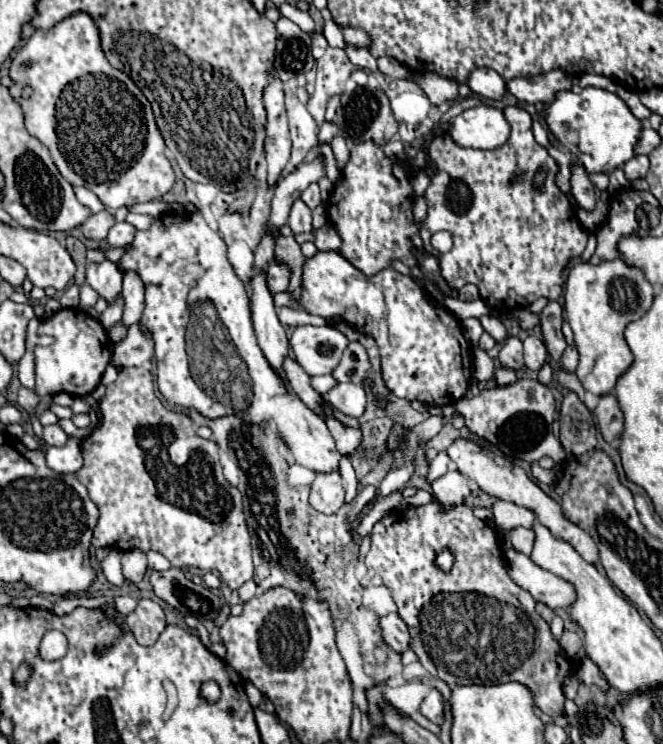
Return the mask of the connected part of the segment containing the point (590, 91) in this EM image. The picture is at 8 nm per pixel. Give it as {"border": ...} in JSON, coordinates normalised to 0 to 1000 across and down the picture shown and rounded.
{"border":[[[879,118],[876,124],[846,121],[837,126],[837,134],[819,145],[819,159],[828,172],[855,172],[870,177],[870,215],[882,223],[885,231],[913,231],[940,223],[952,215],[955,196],[967,180],[967,164],[952,153],[946,140],[906,118]]]}

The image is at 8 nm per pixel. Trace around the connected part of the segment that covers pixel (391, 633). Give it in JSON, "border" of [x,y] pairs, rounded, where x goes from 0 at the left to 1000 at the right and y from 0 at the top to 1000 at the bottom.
{"border":[[[581,825],[572,831],[578,860],[596,876],[608,876],[617,868],[617,847],[599,825]]]}

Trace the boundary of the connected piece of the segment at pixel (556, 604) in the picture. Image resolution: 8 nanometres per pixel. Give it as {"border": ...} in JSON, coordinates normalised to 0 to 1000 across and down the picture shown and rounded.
{"border":[[[768,739],[762,742],[762,753],[771,780],[795,793],[810,809],[819,809],[828,817],[858,817],[858,812],[864,812],[864,788],[804,758],[798,747]]]}

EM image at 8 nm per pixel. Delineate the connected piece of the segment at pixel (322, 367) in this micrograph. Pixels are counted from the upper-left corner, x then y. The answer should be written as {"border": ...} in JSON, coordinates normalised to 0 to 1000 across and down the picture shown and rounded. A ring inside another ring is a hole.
{"border":[[[448,438],[436,457],[445,484],[466,505],[499,503],[526,457],[502,438]]]}

